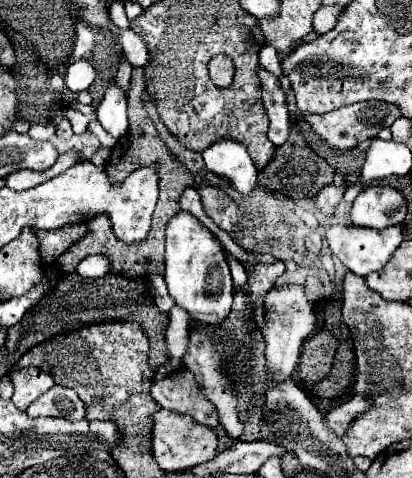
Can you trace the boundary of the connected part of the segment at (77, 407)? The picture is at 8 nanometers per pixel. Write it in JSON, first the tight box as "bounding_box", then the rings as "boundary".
{"bounding_box":[25,384,85,422],"boundary":[[[55,384],[49,392],[45,392],[41,398],[37,398],[25,410],[25,414],[29,418],[53,416],[53,418],[67,418],[67,420],[75,422],[75,420],[81,420],[85,416],[85,404],[75,394],[75,390]]]}

